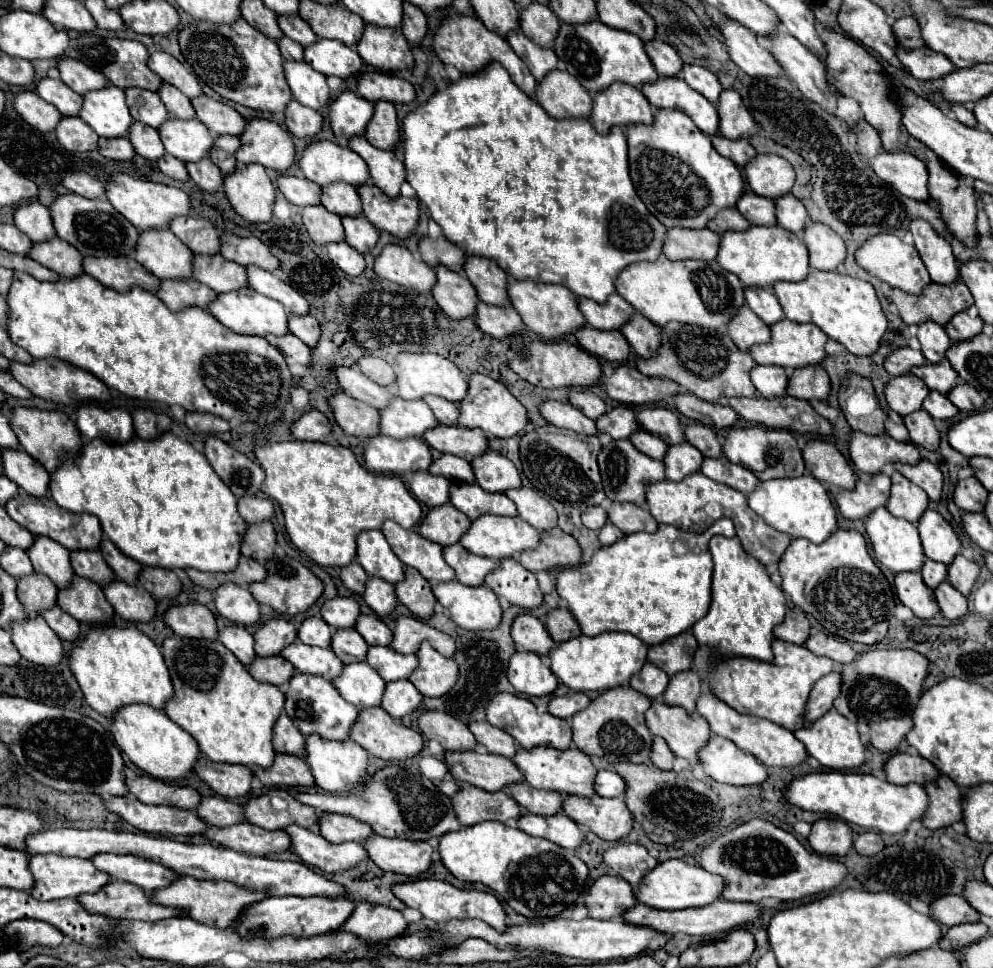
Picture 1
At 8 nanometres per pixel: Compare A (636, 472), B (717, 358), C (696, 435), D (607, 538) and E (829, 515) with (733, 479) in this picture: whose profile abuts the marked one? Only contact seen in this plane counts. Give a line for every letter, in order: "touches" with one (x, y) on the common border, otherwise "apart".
A: apart
B: apart
C: touches (713, 457)
D: apart
E: touches (754, 490)

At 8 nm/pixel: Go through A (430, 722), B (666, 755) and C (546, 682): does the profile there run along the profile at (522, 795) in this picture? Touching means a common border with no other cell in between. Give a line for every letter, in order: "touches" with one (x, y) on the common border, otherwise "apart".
A: apart
B: apart
C: apart

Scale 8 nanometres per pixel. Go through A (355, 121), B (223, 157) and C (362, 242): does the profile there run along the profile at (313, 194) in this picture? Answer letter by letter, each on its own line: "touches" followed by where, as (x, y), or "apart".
A: apart
B: apart
C: apart

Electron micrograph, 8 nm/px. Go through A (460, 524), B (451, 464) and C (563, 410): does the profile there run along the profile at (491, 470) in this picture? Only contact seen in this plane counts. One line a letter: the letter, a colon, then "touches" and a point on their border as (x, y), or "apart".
A: apart
B: touches (474, 472)
C: apart

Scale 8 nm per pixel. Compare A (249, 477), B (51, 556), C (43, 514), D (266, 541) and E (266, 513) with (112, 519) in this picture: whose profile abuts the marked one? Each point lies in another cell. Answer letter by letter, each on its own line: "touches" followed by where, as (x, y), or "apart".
A: touches (218, 476)
B: apart
C: touches (80, 513)
D: touches (243, 540)
E: touches (240, 514)

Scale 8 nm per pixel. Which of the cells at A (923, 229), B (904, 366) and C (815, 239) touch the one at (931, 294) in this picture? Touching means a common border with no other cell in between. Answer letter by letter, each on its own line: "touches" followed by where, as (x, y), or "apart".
A: touches (947, 285)
B: apart
C: apart

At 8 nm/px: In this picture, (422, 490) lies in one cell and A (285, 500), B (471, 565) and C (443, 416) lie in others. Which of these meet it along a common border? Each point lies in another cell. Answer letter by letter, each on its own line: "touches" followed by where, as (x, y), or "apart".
A: touches (412, 492)
B: apart
C: apart

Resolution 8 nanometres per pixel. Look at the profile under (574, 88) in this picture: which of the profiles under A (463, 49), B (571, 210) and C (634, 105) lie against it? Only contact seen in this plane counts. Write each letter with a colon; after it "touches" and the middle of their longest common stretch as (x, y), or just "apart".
A: touches (536, 90)
B: touches (555, 117)
C: touches (592, 107)

